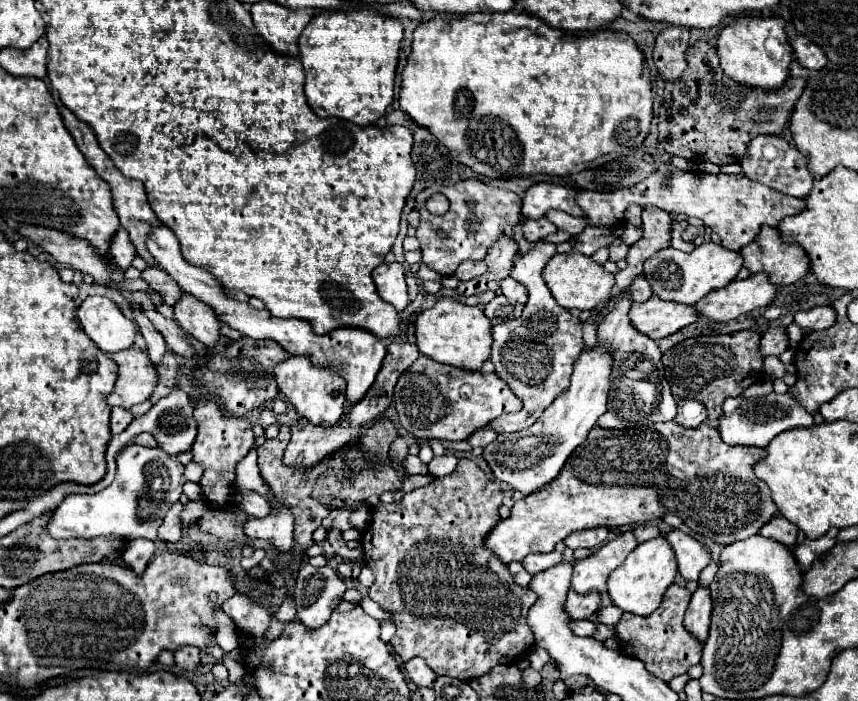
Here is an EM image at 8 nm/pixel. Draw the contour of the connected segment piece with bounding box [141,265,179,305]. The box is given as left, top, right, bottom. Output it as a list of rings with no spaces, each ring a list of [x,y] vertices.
[[[147,267],[145,271],[141,271],[141,277],[155,289],[163,295],[165,303],[167,305],[175,305],[177,301],[177,295],[179,295],[179,285],[171,279],[171,275],[159,267]]]

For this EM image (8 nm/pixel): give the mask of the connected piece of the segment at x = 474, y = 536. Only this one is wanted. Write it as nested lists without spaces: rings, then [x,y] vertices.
[[[459,459],[459,465],[453,473],[441,477],[441,479],[433,479],[431,483],[427,483],[425,487],[419,487],[411,493],[405,493],[401,501],[393,501],[393,503],[379,503],[371,509],[371,521],[367,525],[367,529],[363,531],[363,539],[361,539],[361,547],[363,547],[363,557],[367,561],[367,565],[373,569],[375,573],[375,583],[369,587],[369,597],[373,601],[377,601],[383,609],[393,613],[393,621],[397,627],[395,637],[389,641],[393,651],[403,659],[411,659],[415,655],[423,657],[427,661],[427,665],[437,673],[437,675],[449,675],[449,677],[457,677],[457,679],[473,679],[477,675],[485,675],[491,667],[495,665],[513,665],[517,659],[521,659],[523,655],[527,655],[533,647],[533,633],[525,621],[527,611],[531,607],[531,603],[535,603],[535,593],[529,587],[521,587],[517,585],[509,571],[507,565],[499,563],[499,559],[493,559],[493,555],[487,555],[487,551],[483,551],[483,547],[479,547],[479,543],[483,541],[483,535],[487,535],[487,531],[499,521],[499,513],[497,509],[501,507],[503,501],[503,493],[499,483],[489,481],[487,475],[477,467],[477,463],[473,459]]]

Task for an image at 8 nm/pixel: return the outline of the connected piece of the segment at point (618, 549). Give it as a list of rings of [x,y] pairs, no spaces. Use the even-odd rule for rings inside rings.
[[[627,531],[627,533],[619,535],[617,539],[605,543],[593,555],[589,555],[581,561],[575,561],[571,587],[579,595],[589,595],[591,591],[605,593],[607,575],[625,561],[625,557],[635,549],[635,545],[637,545],[637,541],[635,541],[633,533]]]

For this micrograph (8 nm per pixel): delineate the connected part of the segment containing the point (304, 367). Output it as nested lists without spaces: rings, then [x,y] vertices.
[[[293,355],[275,367],[275,379],[279,391],[289,399],[289,403],[297,409],[299,415],[309,419],[315,425],[327,427],[339,421],[345,413],[345,379],[331,367],[319,367],[307,355]]]

